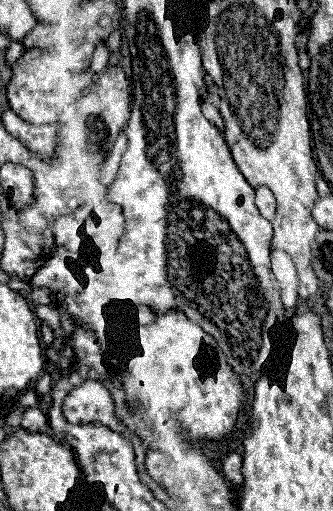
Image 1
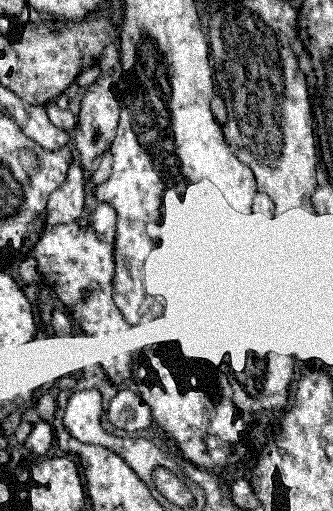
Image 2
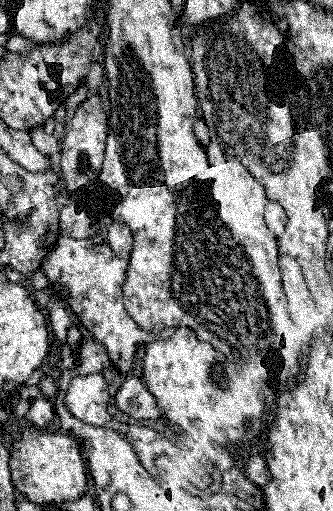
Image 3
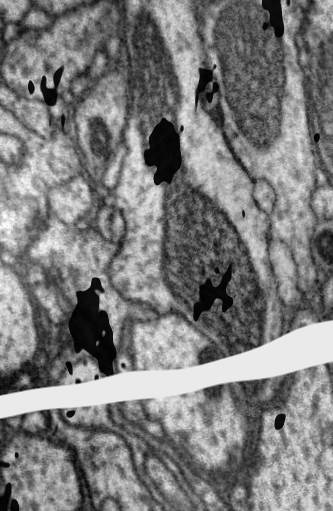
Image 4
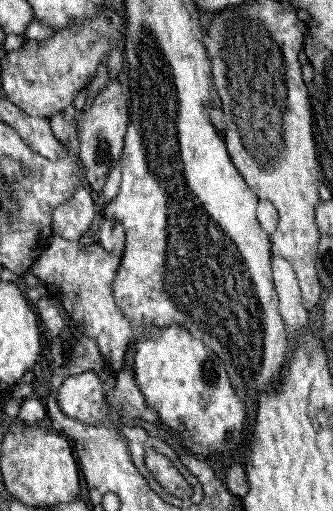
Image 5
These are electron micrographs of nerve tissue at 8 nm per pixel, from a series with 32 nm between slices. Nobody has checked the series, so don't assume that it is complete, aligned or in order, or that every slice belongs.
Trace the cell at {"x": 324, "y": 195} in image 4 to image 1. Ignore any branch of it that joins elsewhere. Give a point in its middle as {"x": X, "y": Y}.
{"x": 327, "y": 212}

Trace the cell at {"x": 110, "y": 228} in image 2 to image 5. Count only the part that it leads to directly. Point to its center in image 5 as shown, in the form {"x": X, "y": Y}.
{"x": 112, "y": 234}

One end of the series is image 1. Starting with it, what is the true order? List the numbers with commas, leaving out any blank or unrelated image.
1, 4, 5, 3, 2

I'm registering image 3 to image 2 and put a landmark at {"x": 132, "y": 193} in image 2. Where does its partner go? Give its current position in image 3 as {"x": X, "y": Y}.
{"x": 149, "y": 216}

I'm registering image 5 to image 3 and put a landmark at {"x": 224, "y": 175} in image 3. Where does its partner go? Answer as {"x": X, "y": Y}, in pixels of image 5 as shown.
{"x": 215, "y": 175}

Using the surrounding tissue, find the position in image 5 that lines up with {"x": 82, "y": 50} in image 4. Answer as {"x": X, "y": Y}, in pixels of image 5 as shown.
{"x": 84, "y": 60}

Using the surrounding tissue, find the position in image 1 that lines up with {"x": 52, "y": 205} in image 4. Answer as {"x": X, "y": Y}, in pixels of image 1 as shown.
{"x": 58, "y": 236}

